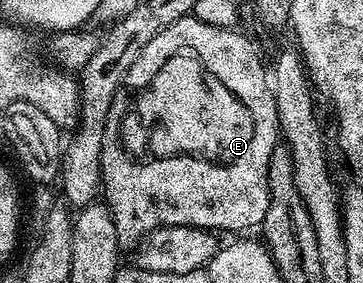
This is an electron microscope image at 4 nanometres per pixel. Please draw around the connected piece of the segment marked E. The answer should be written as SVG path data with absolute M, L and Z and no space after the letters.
M195 16L184 17L171 27L160 29L143 47L143 51L131 63L131 67L121 78L121 85L113 97L109 114L105 120L105 138L101 152L101 183L103 201L109 206L113 216L117 243L122 250L136 250L141 242L155 229L166 225L194 225L200 229L222 231L221 229L253 229L262 224L269 206L269 164L271 151L279 143L279 126L277 124L277 108L273 98L273 87L267 65L261 62L257 49L249 37L244 37L237 29L211 27Z

